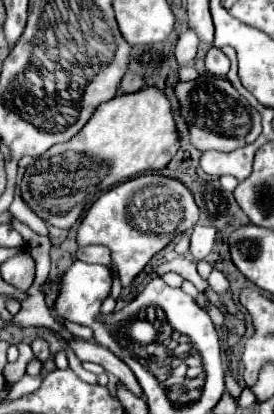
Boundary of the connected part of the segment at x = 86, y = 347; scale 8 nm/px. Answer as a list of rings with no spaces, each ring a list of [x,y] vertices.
[[[77,338],[68,342],[68,345],[81,361],[91,361],[91,363],[101,365],[107,373],[113,373],[135,395],[139,395],[139,397],[143,395],[141,387],[139,387],[139,383],[135,379],[135,375],[111,351],[107,351],[105,347],[93,343],[93,341],[85,341]]]

